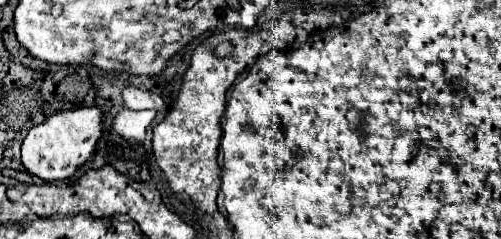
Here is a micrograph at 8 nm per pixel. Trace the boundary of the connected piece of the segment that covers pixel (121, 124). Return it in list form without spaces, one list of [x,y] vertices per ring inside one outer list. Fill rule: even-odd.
[[[123,108],[123,110],[113,118],[111,128],[113,128],[119,136],[123,136],[123,138],[143,140],[147,128],[149,128],[151,122],[155,120],[155,114],[157,114],[155,110],[141,110],[141,112],[135,112],[135,110]]]

